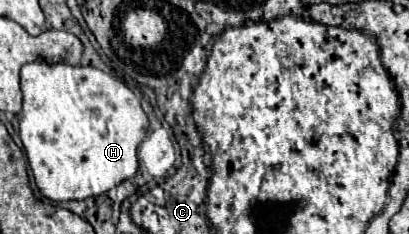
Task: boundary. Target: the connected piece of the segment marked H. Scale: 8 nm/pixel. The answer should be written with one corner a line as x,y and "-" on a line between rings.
25,64
21,68
21,142
35,176
35,184
43,196
55,202
85,200
99,196
137,172
137,146
149,130
149,118
141,108
141,100
115,76
93,66
69,64

